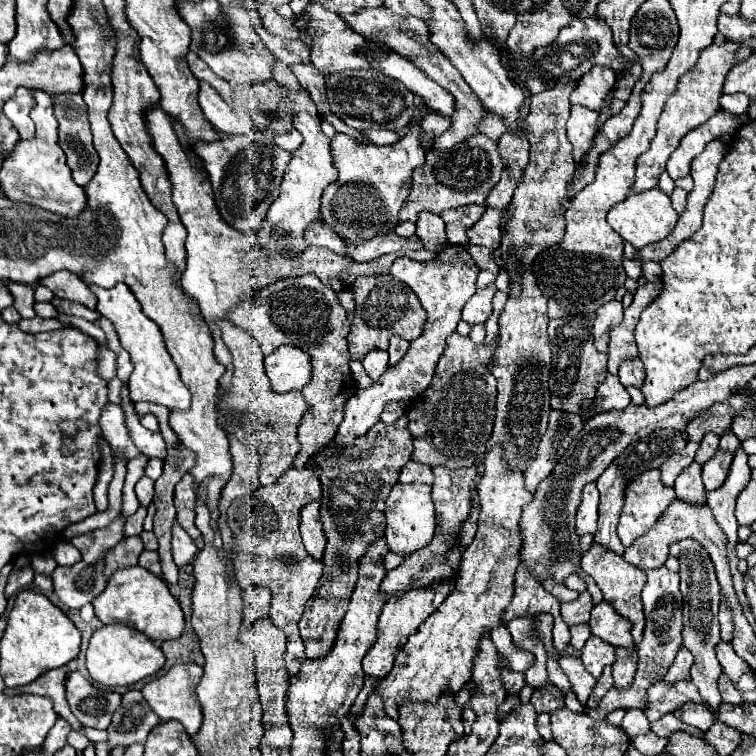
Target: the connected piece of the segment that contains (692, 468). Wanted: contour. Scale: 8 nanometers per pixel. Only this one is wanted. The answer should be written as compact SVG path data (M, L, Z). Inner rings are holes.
M691 463L675 481L675 493L681 501L689 505L705 505L705 487L701 481L701 467L699 463Z

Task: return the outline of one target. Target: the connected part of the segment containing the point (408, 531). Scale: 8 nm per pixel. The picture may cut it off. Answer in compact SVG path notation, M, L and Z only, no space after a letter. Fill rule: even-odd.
M397 483L395 489L391 489L387 497L387 527L385 527L385 539L391 551L395 553L415 553L423 545L427 545L435 531L435 509L431 503L431 487L423 483Z

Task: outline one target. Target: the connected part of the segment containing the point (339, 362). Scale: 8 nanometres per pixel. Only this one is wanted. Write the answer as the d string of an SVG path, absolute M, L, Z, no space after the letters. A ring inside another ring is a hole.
M303 275L281 279L275 285L261 289L255 297L239 305L229 319L257 339L265 357L281 345L293 345L309 353L313 377L301 393L311 405L311 413L307 413L307 417L303 417L303 425L299 425L301 451L293 463L295 467L303 467L315 453L319 453L319 449L323 449L323 445L327 445L327 441L331 441L339 421L343 419L343 405L347 397L351 397L351 391L355 391L349 369L351 355L347 347L349 315L331 287L323 285L315 275Z

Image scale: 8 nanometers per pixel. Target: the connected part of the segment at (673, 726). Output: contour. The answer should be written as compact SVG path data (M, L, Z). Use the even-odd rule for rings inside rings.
M673 713L664 715L660 720L650 724L650 730L661 737L669 737L676 731L685 731L695 737L703 738L703 733L695 727L691 727L676 718Z

